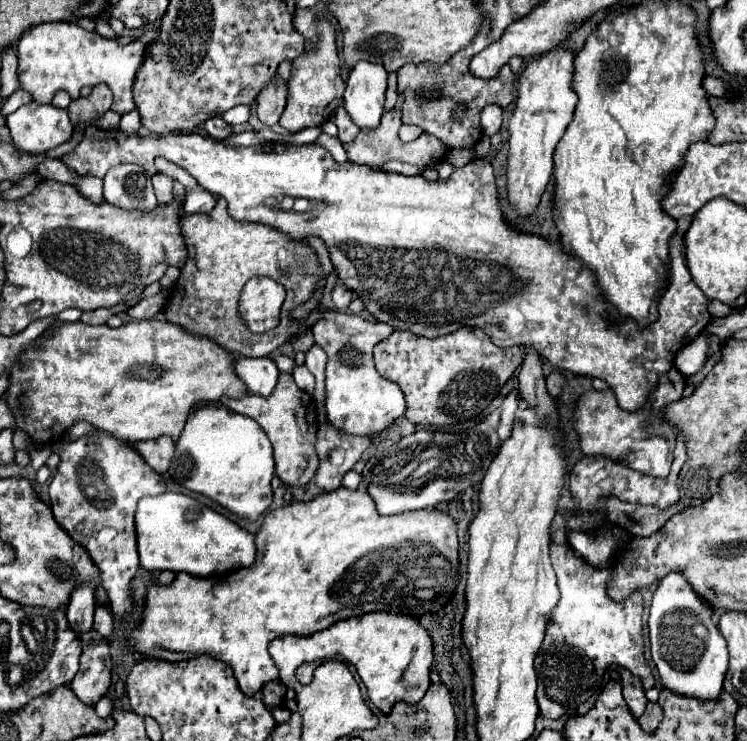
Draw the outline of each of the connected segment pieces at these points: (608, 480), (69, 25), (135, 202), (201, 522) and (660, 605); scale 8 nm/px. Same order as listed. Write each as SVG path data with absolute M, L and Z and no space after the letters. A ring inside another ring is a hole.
M678 433L676 437L676 446L673 451L673 462L671 466L671 474L667 478L653 478L653 476L645 476L641 472L635 472L631 468L621 466L619 462L613 462L609 458L599 458L599 456L585 456L583 460L579 460L570 471L569 490L573 502L577 504L577 512L581 510L589 510L589 512L597 512L601 502L609 496L617 496L619 500L631 502L631 504L657 504L659 508L667 508L671 504L675 504L679 500L679 488L677 488L677 476L686 460L686 439Z
M45 22L29 28L29 32L21 36L21 42L17 44L17 58L21 88L31 92L33 100L39 104L51 104L59 90L69 92L75 100L81 96L81 90L91 90L95 84L107 84L115 98L111 106L113 112L125 114L135 110L131 88L135 74L145 60L145 46L139 40L117 44L97 32L87 32L73 22Z
M121 164L105 174L105 200L125 208L149 212L157 206L151 176L137 164Z
M163 492L139 500L135 514L137 552L145 570L187 572L191 576L221 576L245 568L255 560L253 534L217 514L187 494Z
M669 572L657 584L649 614L649 638L653 662L669 692L699 700L717 700L723 694L729 652L713 614L713 608L693 592L683 572Z

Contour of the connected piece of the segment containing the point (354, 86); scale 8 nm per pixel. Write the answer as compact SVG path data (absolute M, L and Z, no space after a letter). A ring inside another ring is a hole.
M359 62L347 80L343 106L359 128L377 128L383 116L387 70L381 64Z

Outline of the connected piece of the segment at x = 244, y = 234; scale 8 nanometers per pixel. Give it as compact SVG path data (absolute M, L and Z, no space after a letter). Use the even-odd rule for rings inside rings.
M223 198L217 200L217 206L211 214L183 214L181 234L187 242L189 258L165 304L165 318L169 322L181 324L193 334L203 334L211 340L219 340L237 356L261 358L269 356L283 342L291 340L303 328L303 324L307 324L307 328L313 328L313 324L321 320L323 312L319 308L311 310L305 320L291 318L291 310L311 300L319 280L323 278L323 268L319 268L321 264L317 252L305 240L293 240L273 226L233 220ZM281 250L287 250L287 258L291 258L293 264L299 266L289 266L287 270L281 262ZM261 274L275 278L287 290L285 308L281 312L279 326L269 330L269 334L245 336L245 322L239 316L239 296L245 282Z

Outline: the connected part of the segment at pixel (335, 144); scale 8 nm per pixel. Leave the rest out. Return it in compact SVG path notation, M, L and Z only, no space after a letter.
M321 134L321 136L317 138L317 144L321 144L323 148L327 148L327 150L331 152L331 156L333 156L335 162L347 162L347 152L345 152L343 144L341 144L337 138L327 136L327 134Z

